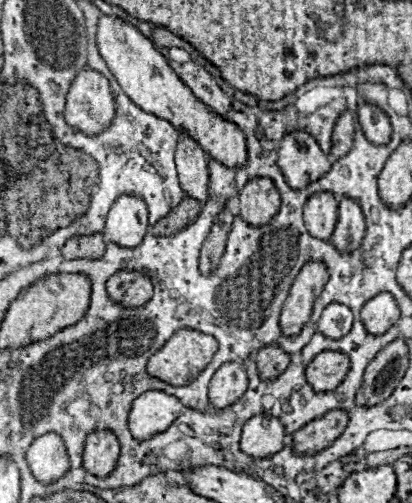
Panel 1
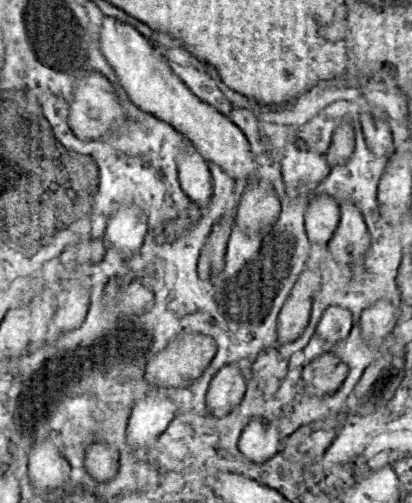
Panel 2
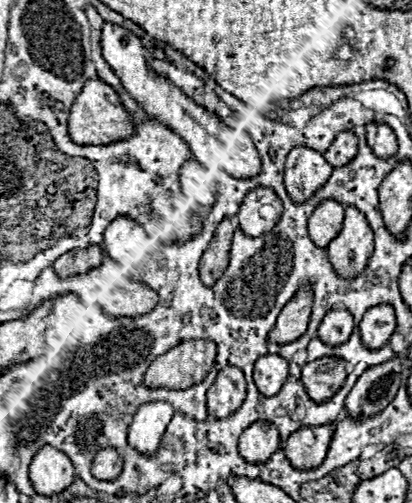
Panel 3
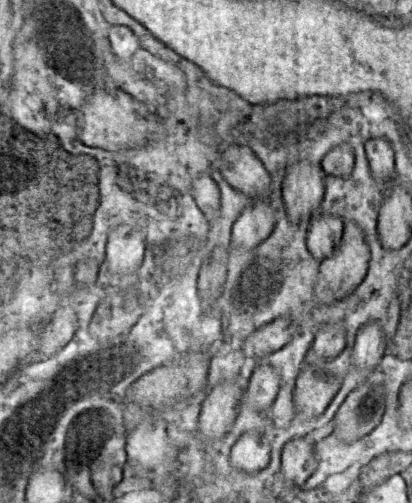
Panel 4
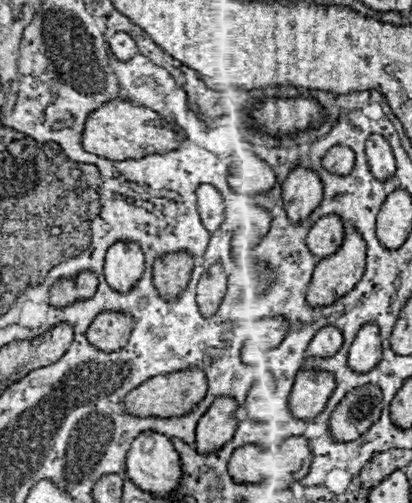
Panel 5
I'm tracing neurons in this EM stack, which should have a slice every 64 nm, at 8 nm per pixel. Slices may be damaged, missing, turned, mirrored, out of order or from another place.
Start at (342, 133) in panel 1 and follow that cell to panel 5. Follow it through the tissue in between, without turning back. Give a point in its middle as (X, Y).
(341, 160)

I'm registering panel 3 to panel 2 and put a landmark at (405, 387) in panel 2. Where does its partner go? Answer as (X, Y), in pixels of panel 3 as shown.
(407, 384)

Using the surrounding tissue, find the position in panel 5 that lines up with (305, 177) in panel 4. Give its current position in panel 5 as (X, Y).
(305, 172)

